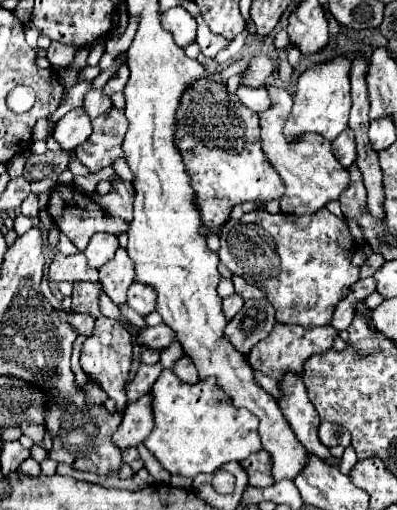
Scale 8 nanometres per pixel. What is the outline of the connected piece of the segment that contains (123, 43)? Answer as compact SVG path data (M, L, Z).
M129 17L129 21L131 21L131 23L127 25L127 29L125 29L123 35L111 37L111 39L105 41L105 53L103 53L101 63L99 63L99 67L101 67L103 71L113 65L113 61L115 61L115 57L117 57L119 53L123 53L123 51L129 49L131 41L133 41L133 37L135 37L135 31L137 31L137 27L139 27L139 21L137 21L135 17Z

